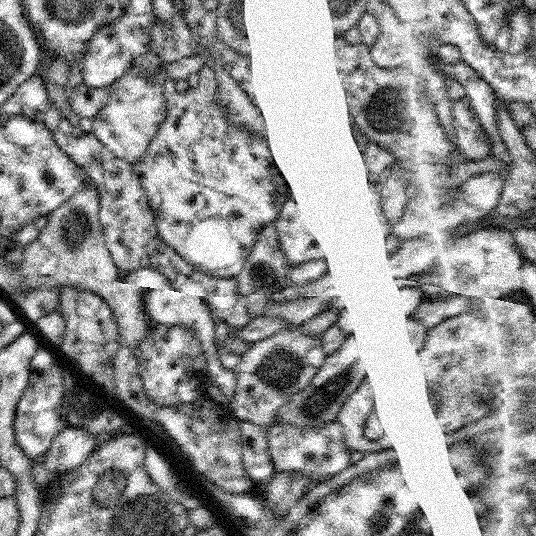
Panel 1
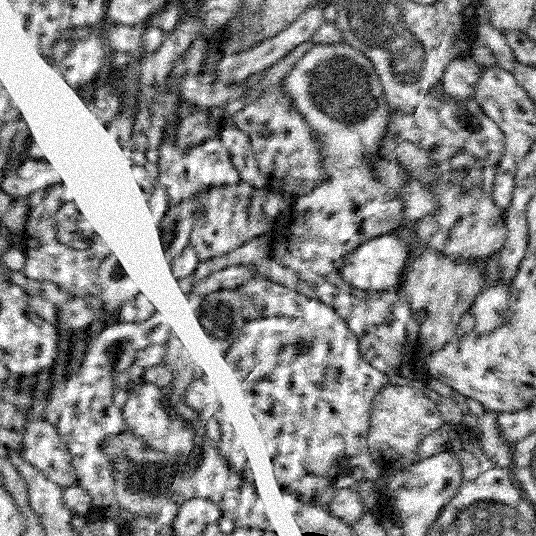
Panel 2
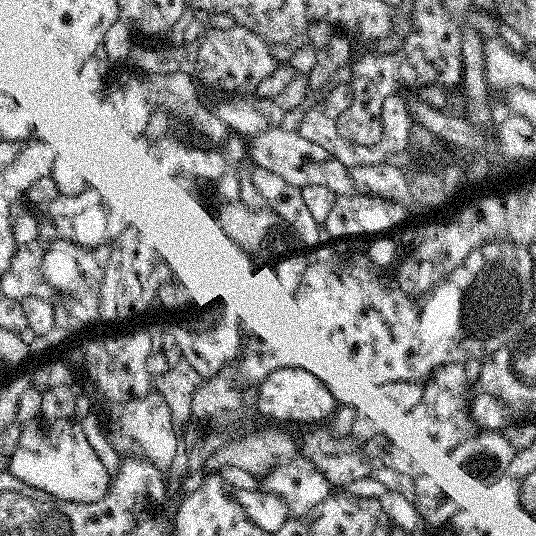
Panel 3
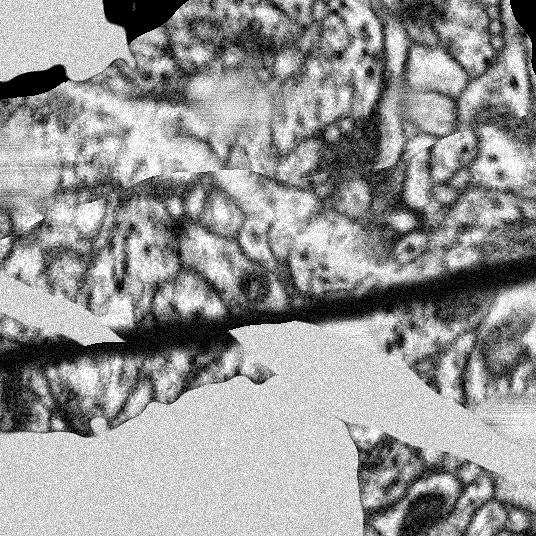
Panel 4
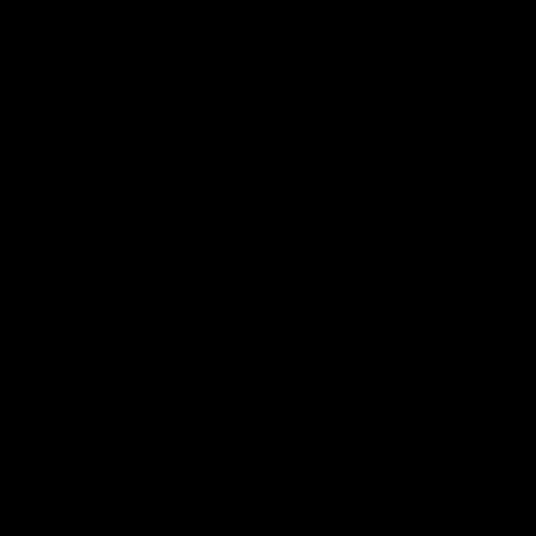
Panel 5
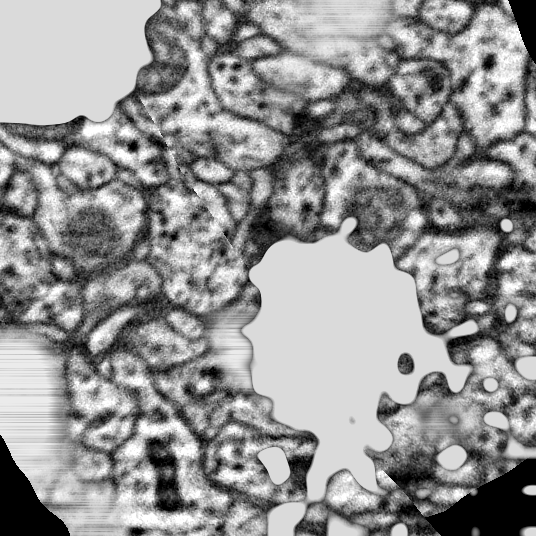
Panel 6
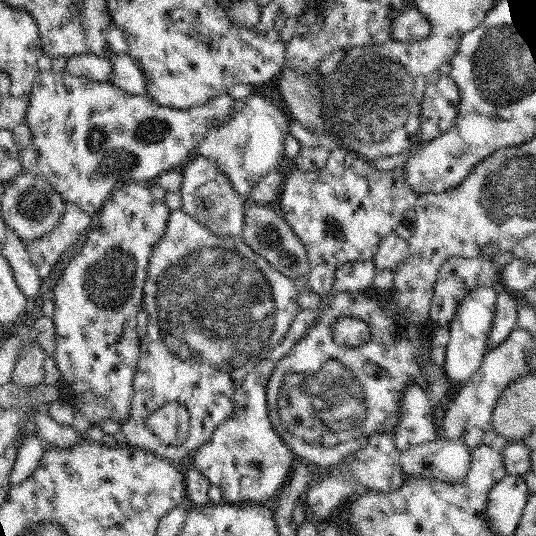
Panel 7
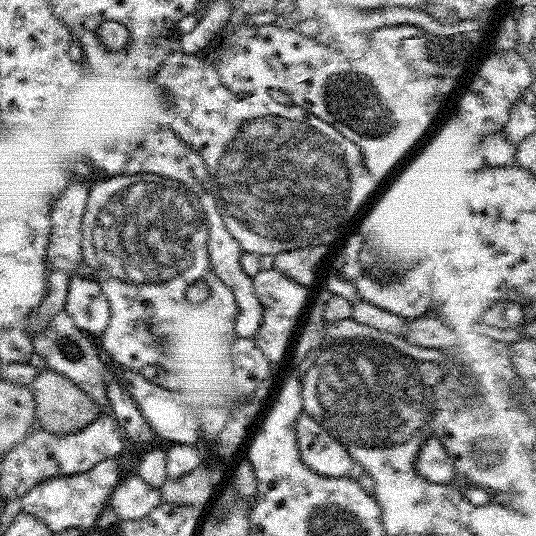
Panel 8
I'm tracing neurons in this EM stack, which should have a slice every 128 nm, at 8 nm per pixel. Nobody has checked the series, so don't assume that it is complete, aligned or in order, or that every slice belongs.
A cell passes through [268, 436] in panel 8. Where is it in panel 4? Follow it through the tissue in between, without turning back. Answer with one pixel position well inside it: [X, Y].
[522, 129]

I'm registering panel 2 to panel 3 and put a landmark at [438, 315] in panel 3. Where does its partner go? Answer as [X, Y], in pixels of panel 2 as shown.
[343, 156]

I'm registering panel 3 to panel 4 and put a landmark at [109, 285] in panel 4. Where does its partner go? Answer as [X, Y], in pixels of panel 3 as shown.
[117, 288]

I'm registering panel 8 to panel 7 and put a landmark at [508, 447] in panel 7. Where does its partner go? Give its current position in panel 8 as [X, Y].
[23, 383]

